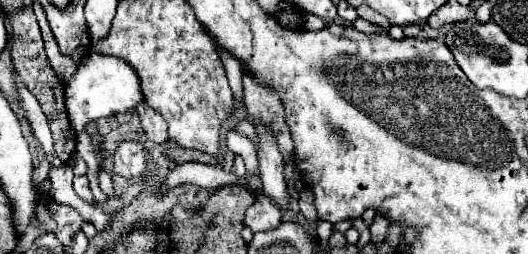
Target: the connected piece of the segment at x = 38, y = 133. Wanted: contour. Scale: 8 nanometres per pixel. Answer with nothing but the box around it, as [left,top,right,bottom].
[16,78,54,156]

